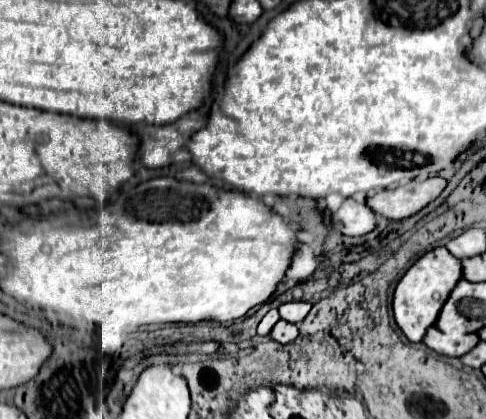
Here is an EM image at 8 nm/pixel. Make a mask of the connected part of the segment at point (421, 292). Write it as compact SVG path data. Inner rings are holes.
M444 246L430 250L416 264L410 266L410 270L398 282L396 292L394 292L394 302L392 302L396 324L410 342L424 340L426 330L436 324L442 306L446 304L450 292L454 290L454 286L460 280L462 280L462 262L460 262L460 258L452 256L448 252L448 248L444 248Z

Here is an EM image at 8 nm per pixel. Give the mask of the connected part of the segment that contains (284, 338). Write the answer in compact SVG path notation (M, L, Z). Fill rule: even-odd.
M278 320L278 324L272 328L272 338L280 344L288 344L292 340L296 340L298 336L298 328L294 324L288 324L286 320Z

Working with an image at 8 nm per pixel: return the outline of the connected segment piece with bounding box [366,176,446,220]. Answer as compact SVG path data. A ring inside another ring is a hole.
M440 176L428 178L424 182L408 182L408 186L400 186L396 190L384 190L374 198L368 198L366 204L380 216L392 220L404 220L418 214L432 200L436 200L446 188L446 180Z

